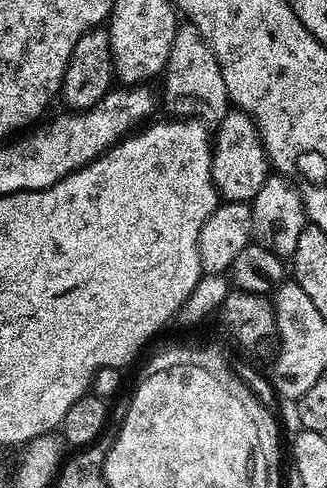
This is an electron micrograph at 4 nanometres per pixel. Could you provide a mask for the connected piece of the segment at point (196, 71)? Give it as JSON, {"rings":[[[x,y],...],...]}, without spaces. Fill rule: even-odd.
{"rings":[[[191,24],[177,25],[174,44],[170,48],[170,56],[168,57],[166,78],[169,78],[169,82],[164,86],[164,98],[162,94],[162,102],[163,105],[165,102],[165,107],[169,111],[180,110],[185,115],[188,110],[200,110],[196,117],[199,121],[205,124],[216,122],[212,116],[212,110],[216,110],[216,106],[220,106],[220,102],[216,102],[216,94],[228,94],[226,92],[226,80],[222,80],[222,72],[220,71],[220,65],[216,62],[214,52],[205,44],[204,38],[198,32],[196,26]]]}

